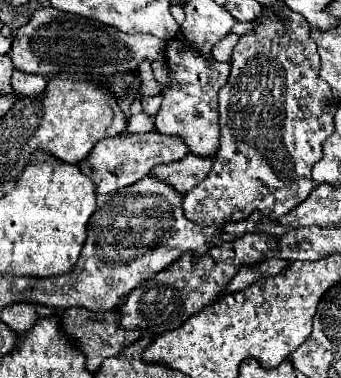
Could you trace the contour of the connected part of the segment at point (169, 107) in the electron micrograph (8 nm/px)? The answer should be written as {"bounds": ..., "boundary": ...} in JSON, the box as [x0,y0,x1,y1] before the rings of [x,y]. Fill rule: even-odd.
{"bounds":[156,39,230,155],"boundary":[[[170,39],[166,43],[166,63],[170,67],[170,83],[162,93],[162,107],[156,115],[156,131],[164,135],[180,135],[186,139],[190,153],[214,155],[219,147],[218,91],[224,87],[230,75],[230,61],[222,63],[214,57],[204,57],[194,45],[186,45],[184,39]]]}

